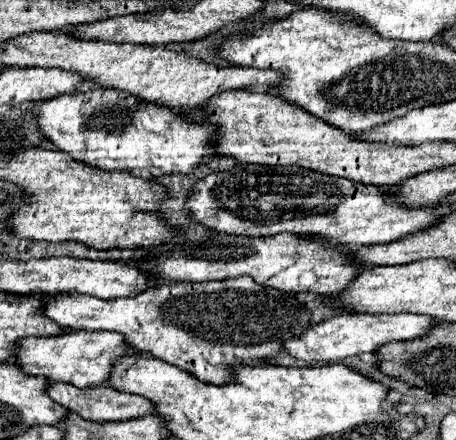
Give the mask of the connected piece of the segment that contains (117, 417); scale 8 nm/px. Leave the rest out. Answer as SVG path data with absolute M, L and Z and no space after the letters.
M54 382L54 384L50 384L48 394L58 404L66 406L68 410L74 410L76 414L80 414L82 418L88 418L92 422L124 422L124 420L142 418L146 414L156 414L156 406L148 398L118 392L116 388L110 388L110 384L102 384L102 386L94 386L94 388L76 388L74 384Z

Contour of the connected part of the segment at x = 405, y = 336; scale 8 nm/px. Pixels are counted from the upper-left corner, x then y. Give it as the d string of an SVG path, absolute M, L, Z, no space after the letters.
M342 314L334 316L330 320L324 320L320 324L314 324L300 336L300 340L288 340L284 348L304 362L340 362L342 358L356 356L362 352L376 352L380 346L388 342L402 342L402 340L414 340L426 336L436 324L440 324L432 316L420 316L420 314Z

